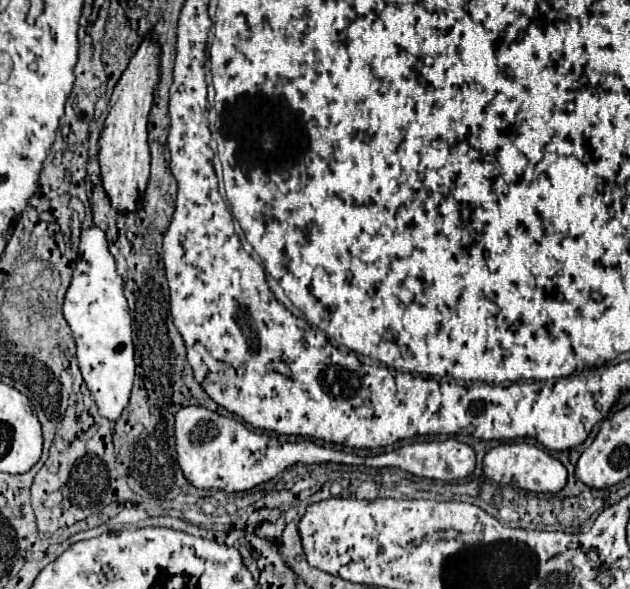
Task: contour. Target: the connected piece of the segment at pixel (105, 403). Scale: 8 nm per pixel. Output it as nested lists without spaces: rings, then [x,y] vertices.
[[[95,225],[81,231],[79,259],[71,285],[65,293],[63,315],[73,331],[79,369],[99,407],[99,413],[109,421],[117,421],[129,403],[129,393],[135,379],[131,315],[123,295],[123,279],[119,277],[115,259],[109,253],[107,237]]]

